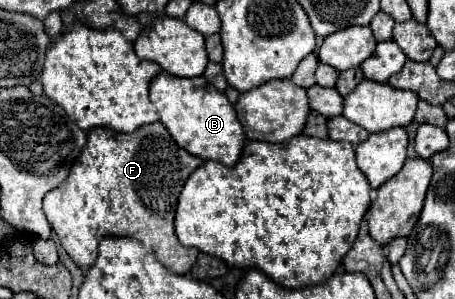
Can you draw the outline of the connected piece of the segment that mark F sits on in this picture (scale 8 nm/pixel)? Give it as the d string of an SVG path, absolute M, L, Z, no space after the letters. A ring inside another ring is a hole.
M160 121L140 127L138 131L132 133L116 133L106 127L94 127L88 131L88 143L82 149L78 163L74 163L74 167L70 169L66 183L44 197L46 219L50 221L54 233L60 237L64 251L72 257L72 261L80 269L86 269L94 263L96 251L74 251L74 237L88 241L98 235L98 237L138 239L148 251L156 255L156 259L162 265L166 265L176 275L186 275L198 257L198 249L188 249L178 241L174 233L174 213L184 183L188 181L192 171L202 163L204 161L200 157L194 157L182 147L178 147L178 143L170 137L170 133Z

